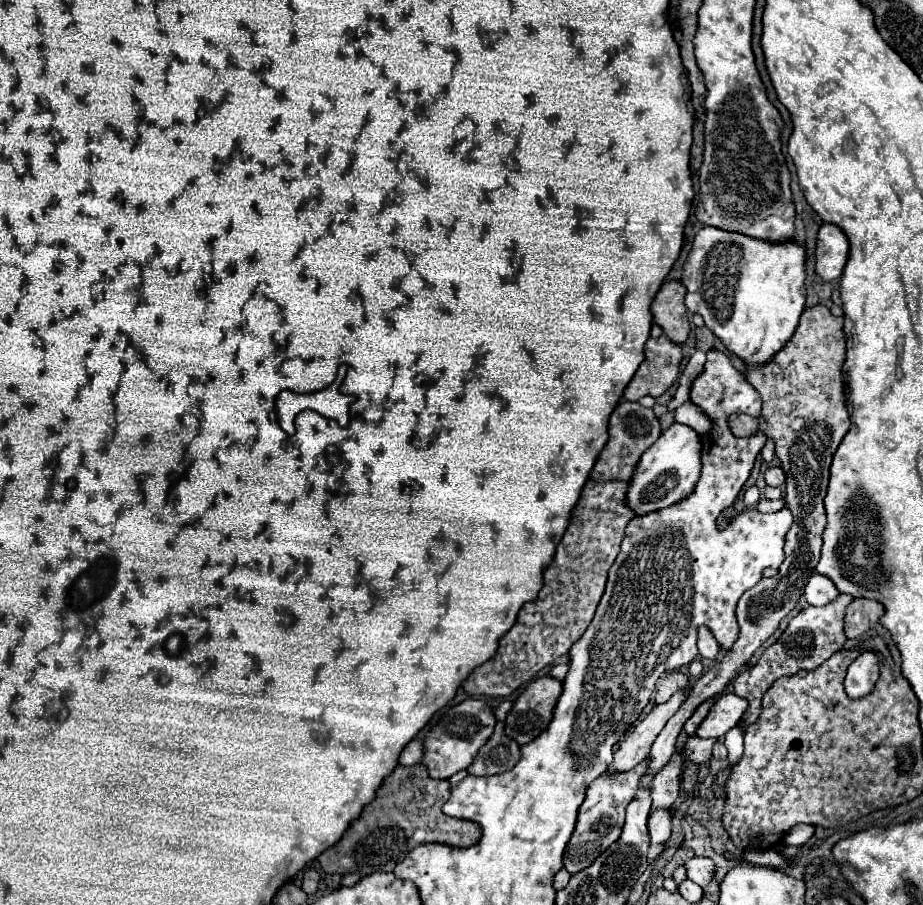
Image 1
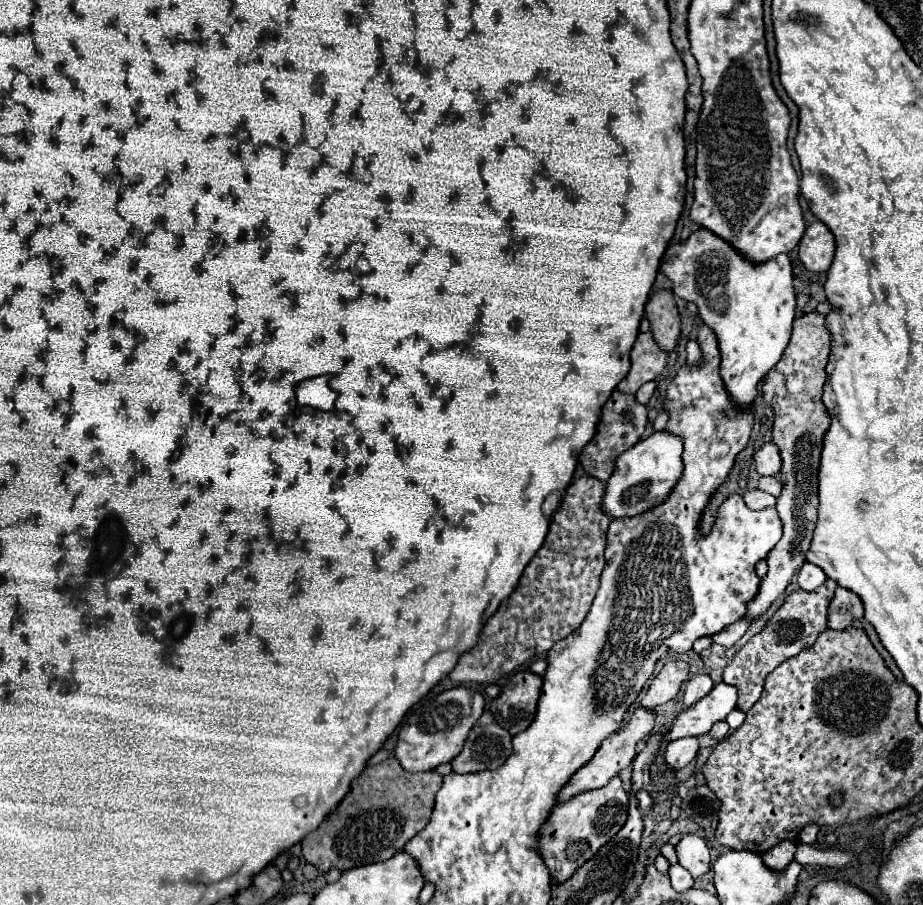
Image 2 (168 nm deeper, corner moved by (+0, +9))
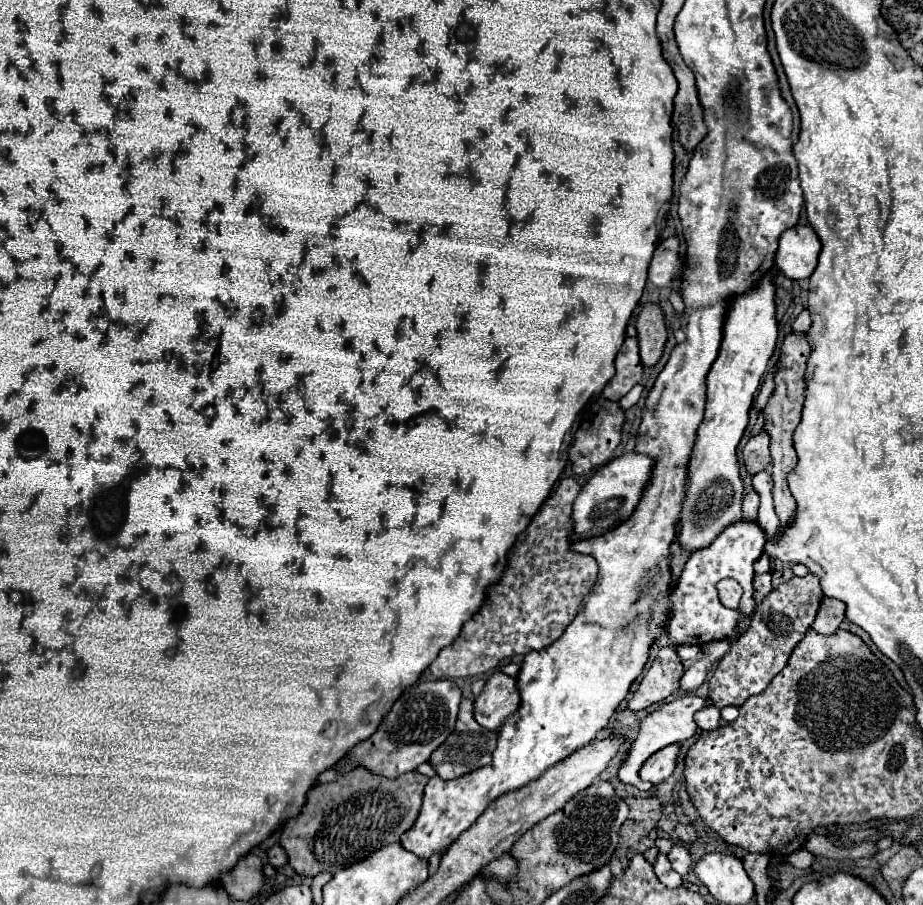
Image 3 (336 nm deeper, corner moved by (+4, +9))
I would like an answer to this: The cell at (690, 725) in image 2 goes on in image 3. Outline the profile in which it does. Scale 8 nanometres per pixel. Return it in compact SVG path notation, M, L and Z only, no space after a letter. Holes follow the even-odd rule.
M686 694L686 696L682 696L682 698L676 698L676 700L672 700L672 702L666 702L666 704L658 706L658 708L652 710L646 718L642 718L642 720L640 720L638 736L632 740L632 746L630 746L630 750L628 750L628 756L624 758L624 762L622 762L620 770L618 770L620 782L632 784L632 786L636 786L638 790L652 790L654 786L652 786L650 782L645 782L638 778L636 772L638 772L640 766L642 766L654 752L658 752L660 748L664 748L664 746L668 746L668 744L684 742L684 740L688 740L690 736L694 736L696 730L698 730L698 726L696 726L696 722L694 722L694 712L700 710L700 708L704 708L706 704L708 704L708 702L706 702L704 698L694 696L694 694Z

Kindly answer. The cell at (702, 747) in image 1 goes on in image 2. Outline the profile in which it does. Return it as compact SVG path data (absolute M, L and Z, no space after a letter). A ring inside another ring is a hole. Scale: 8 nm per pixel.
M680 738L680 740L674 740L666 746L664 750L664 760L668 762L668 766L680 770L684 766L688 766L696 754L698 754L698 738Z

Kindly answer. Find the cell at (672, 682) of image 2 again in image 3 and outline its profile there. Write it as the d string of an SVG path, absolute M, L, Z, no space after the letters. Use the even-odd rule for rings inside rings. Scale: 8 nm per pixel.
M662 646L652 660L650 670L644 674L642 682L638 684L638 690L628 700L630 710L644 710L652 704L658 704L678 692L680 678L684 674L684 666L680 656L674 648Z

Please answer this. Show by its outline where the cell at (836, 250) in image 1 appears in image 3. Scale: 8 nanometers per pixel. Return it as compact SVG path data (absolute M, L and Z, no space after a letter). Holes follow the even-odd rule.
M794 226L780 234L778 252L774 264L784 276L792 280L810 278L810 272L818 264L820 254L820 240L816 238L810 226Z

